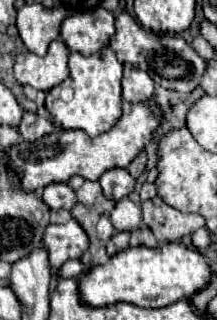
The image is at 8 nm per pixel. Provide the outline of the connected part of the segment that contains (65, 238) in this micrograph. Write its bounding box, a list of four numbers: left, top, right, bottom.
[45,219,89,269]

